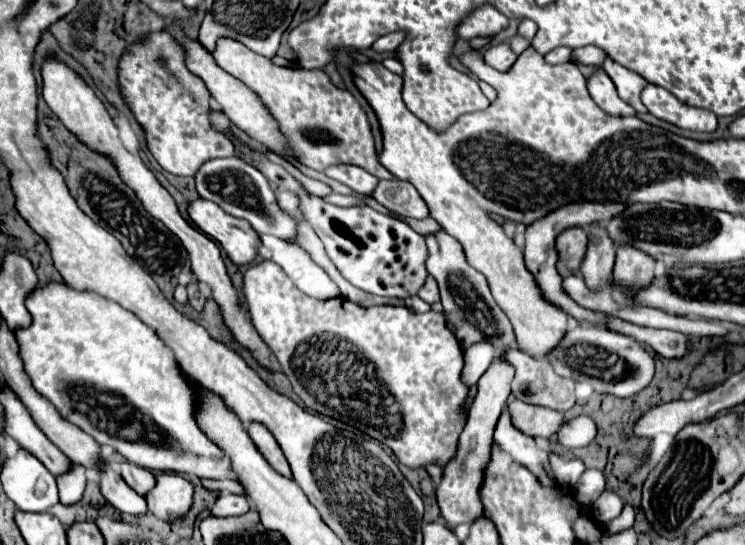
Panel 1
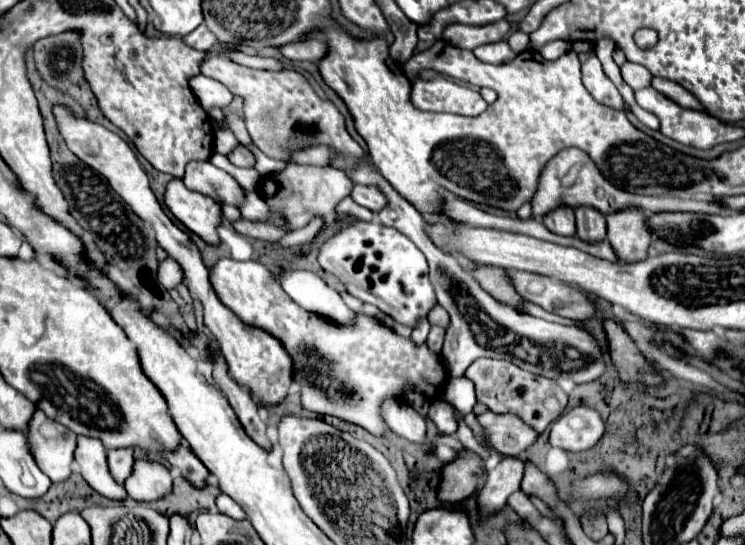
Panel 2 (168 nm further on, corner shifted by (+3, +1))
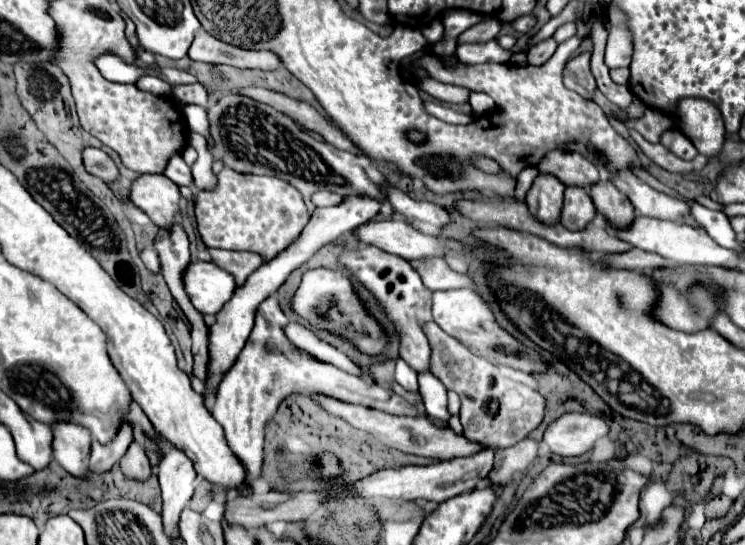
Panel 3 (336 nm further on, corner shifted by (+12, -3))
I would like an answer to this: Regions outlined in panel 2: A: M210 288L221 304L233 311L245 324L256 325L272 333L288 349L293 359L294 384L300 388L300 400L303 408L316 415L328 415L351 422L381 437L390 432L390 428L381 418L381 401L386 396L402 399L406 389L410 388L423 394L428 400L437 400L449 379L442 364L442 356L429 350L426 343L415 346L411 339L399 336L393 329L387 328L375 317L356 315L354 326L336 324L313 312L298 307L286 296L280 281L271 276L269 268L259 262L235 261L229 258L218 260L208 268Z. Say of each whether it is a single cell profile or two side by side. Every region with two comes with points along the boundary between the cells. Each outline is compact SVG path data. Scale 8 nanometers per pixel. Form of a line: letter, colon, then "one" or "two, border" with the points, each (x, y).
A: one

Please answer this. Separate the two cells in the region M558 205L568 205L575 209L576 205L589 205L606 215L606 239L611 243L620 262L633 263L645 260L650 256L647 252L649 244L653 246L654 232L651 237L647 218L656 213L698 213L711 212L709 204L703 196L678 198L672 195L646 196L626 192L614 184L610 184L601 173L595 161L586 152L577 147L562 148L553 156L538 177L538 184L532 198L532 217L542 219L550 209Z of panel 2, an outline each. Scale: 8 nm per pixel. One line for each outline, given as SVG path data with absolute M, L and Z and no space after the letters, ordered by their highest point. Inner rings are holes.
M577 147L562 148L553 156L538 177L538 184L532 198L532 217L542 219L550 209L558 205L568 205L575 209L576 205L589 205L597 208L602 215L611 214L622 210L622 208L642 208L644 212L654 215L656 213L698 213L707 214L711 212L709 204L703 196L678 198L672 195L646 196L626 192L614 184L610 184L601 173L595 161L586 152Z
M632 207L622 208L622 210L617 210L617 212L606 215L606 239L611 243L620 262L633 263L645 260L645 258L650 256L650 252L647 252L647 248L649 248L649 244L653 246L654 232L651 237L647 218L650 218L650 214L644 212L642 208Z

